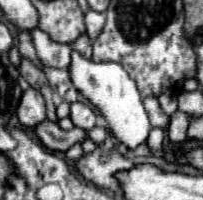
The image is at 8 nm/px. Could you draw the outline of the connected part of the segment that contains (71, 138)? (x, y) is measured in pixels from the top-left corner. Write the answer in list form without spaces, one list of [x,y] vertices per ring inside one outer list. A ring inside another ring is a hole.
[[[45,119],[35,127],[35,135],[41,139],[41,143],[55,153],[65,153],[71,145],[81,143],[87,137],[87,131],[73,127],[71,131],[63,131],[57,123]]]

